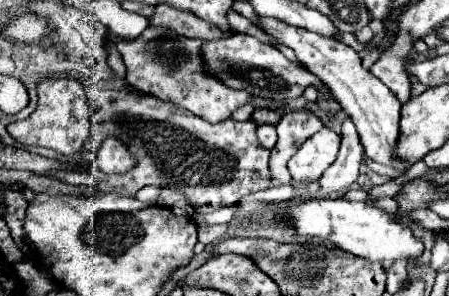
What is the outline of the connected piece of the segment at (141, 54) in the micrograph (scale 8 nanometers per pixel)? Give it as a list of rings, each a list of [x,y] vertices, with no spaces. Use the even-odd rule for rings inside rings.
[[[147,28],[135,40],[121,40],[119,36],[115,36],[115,42],[127,66],[127,82],[135,90],[145,90],[145,94],[149,92],[163,100],[171,100],[207,122],[221,122],[229,118],[251,98],[251,94],[247,94],[245,90],[227,88],[203,70],[199,58],[201,40],[177,36],[175,32],[163,28]]]

